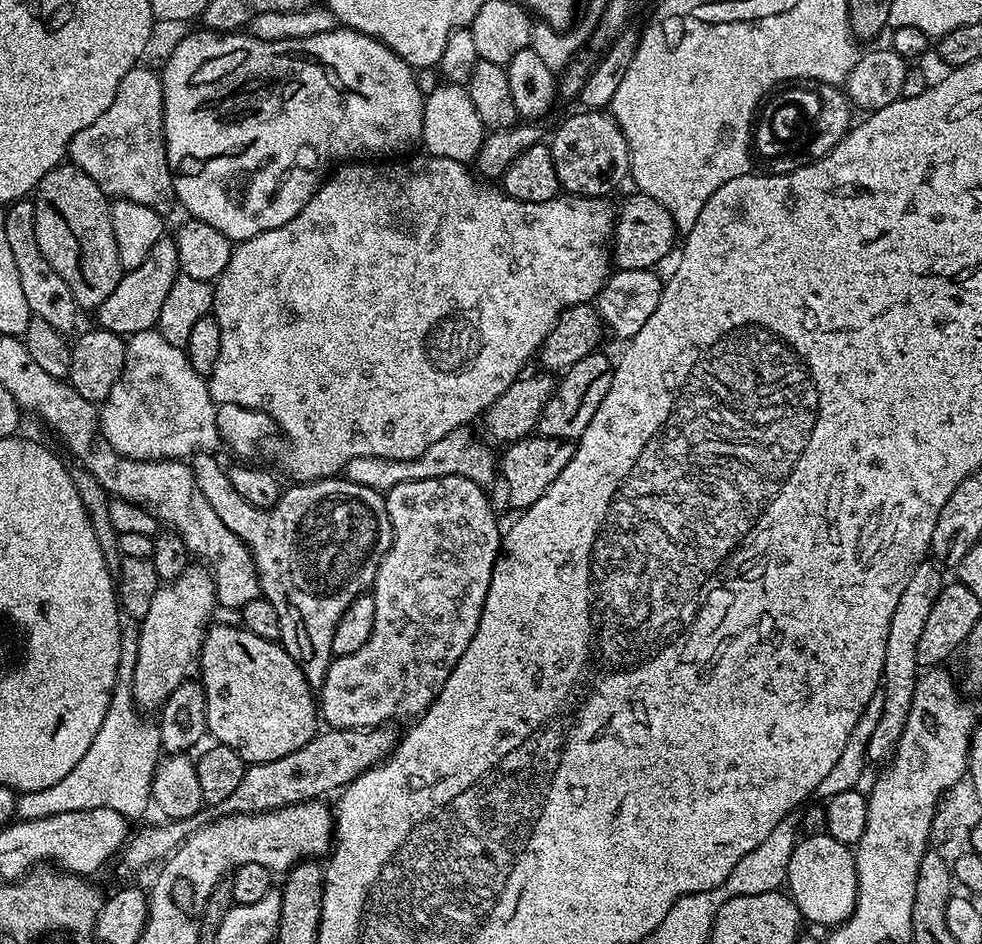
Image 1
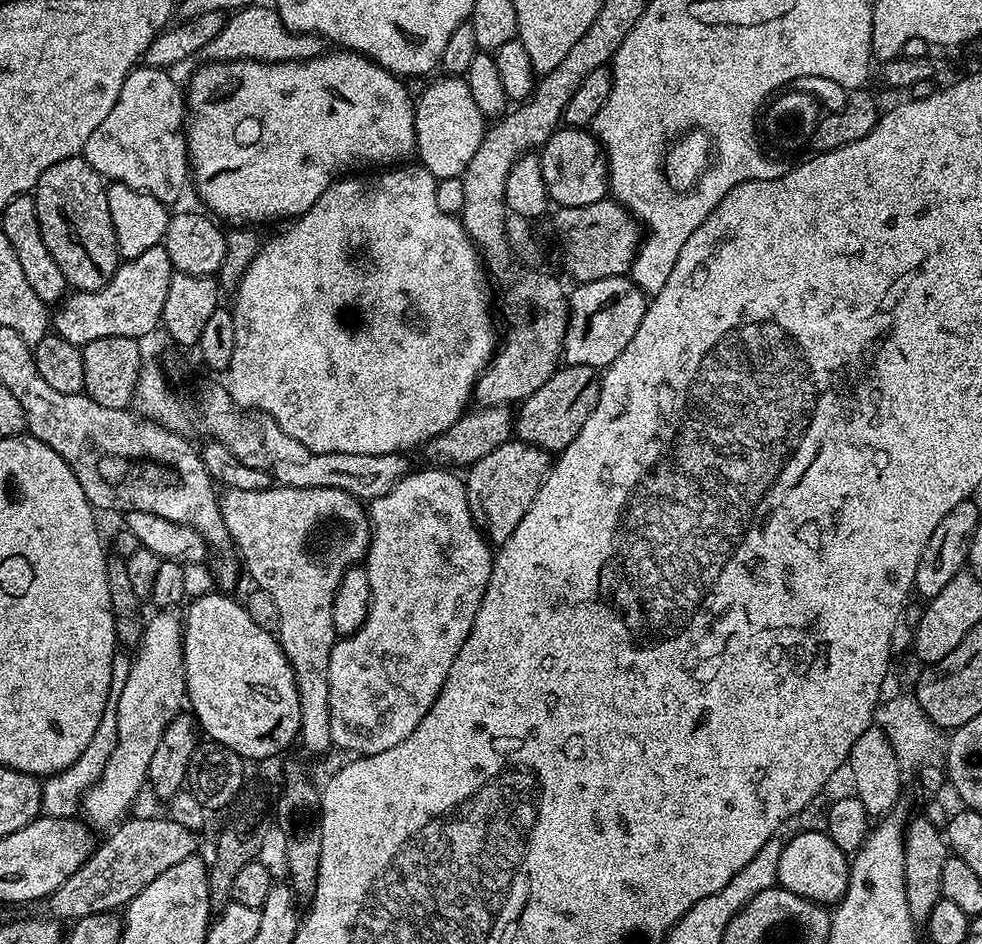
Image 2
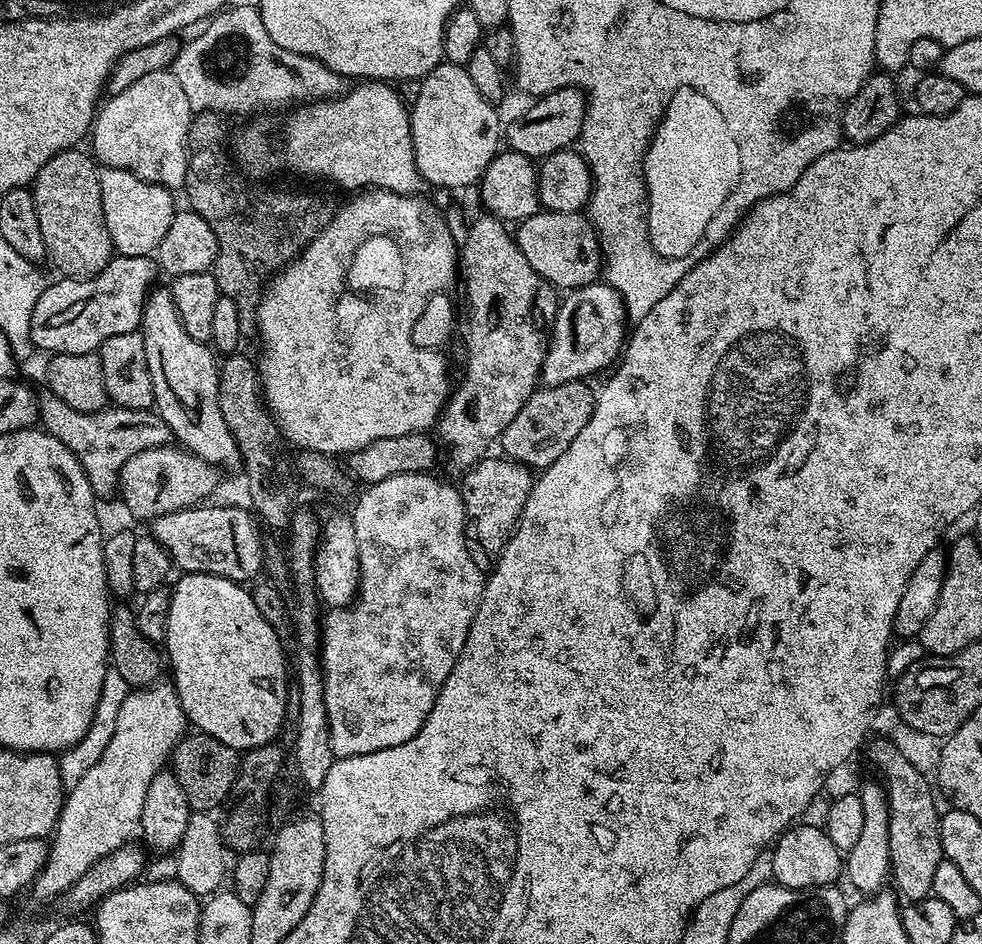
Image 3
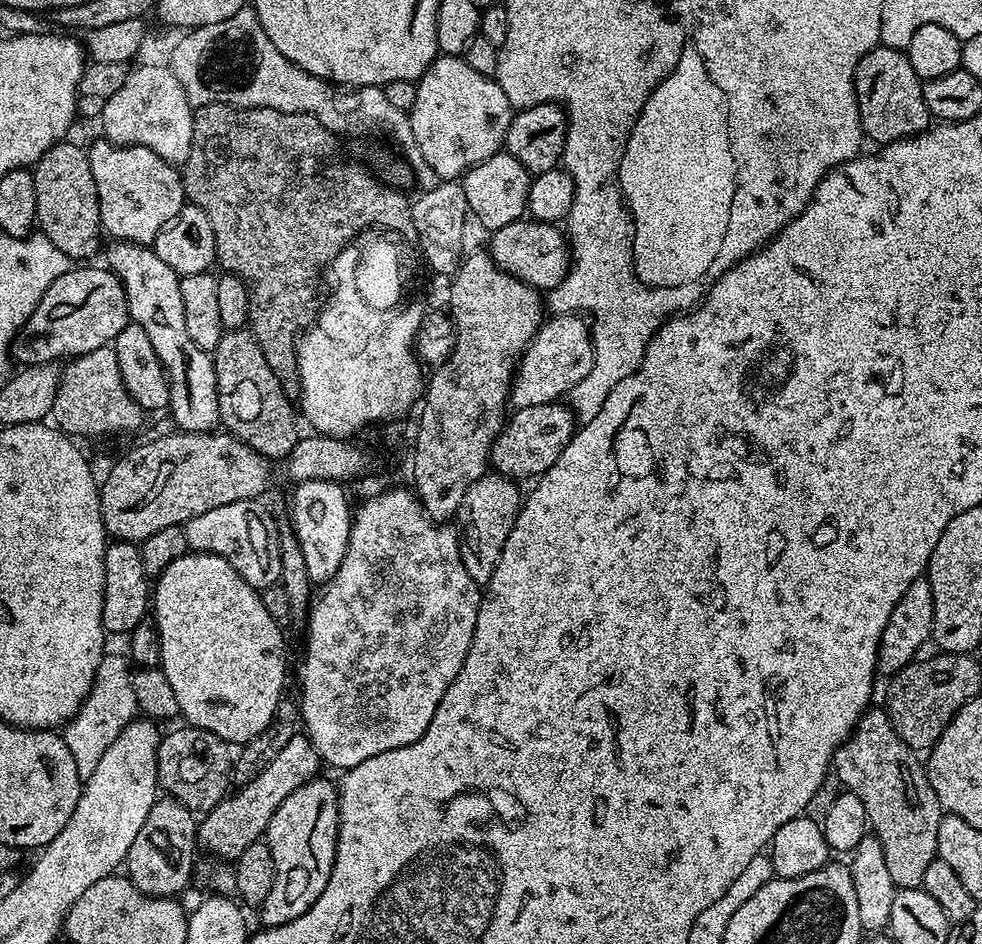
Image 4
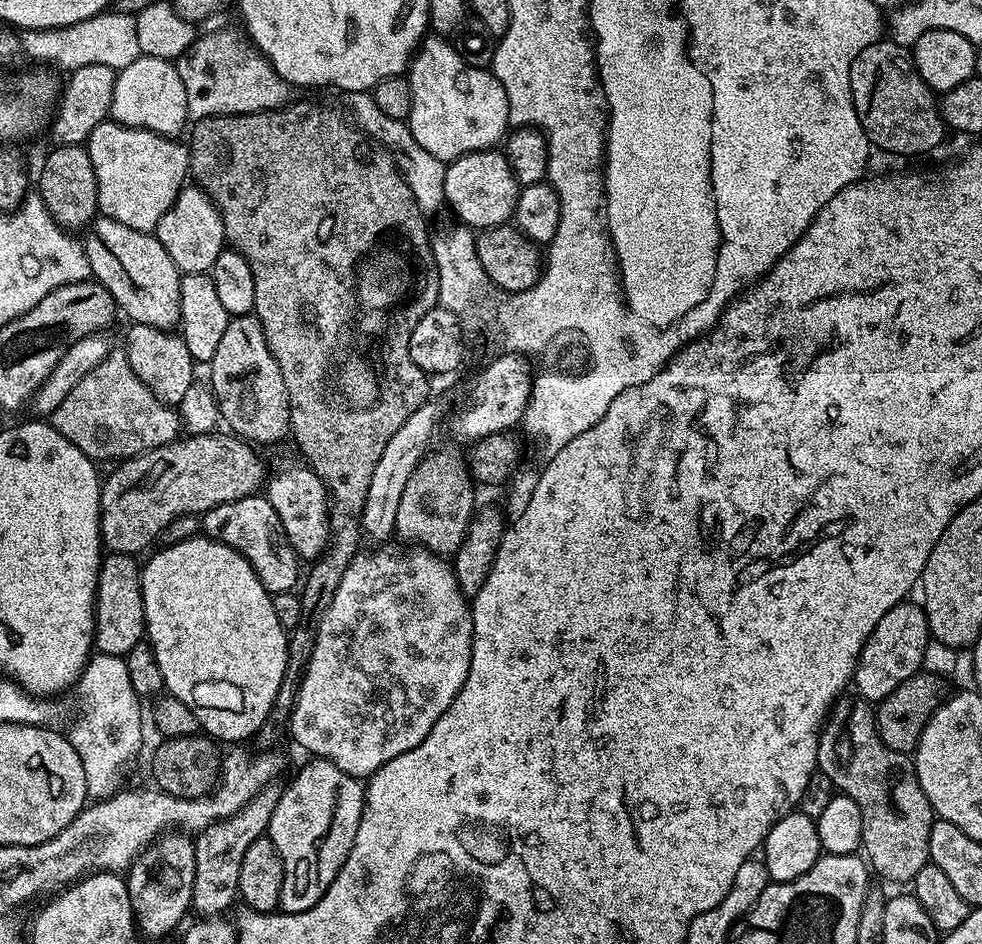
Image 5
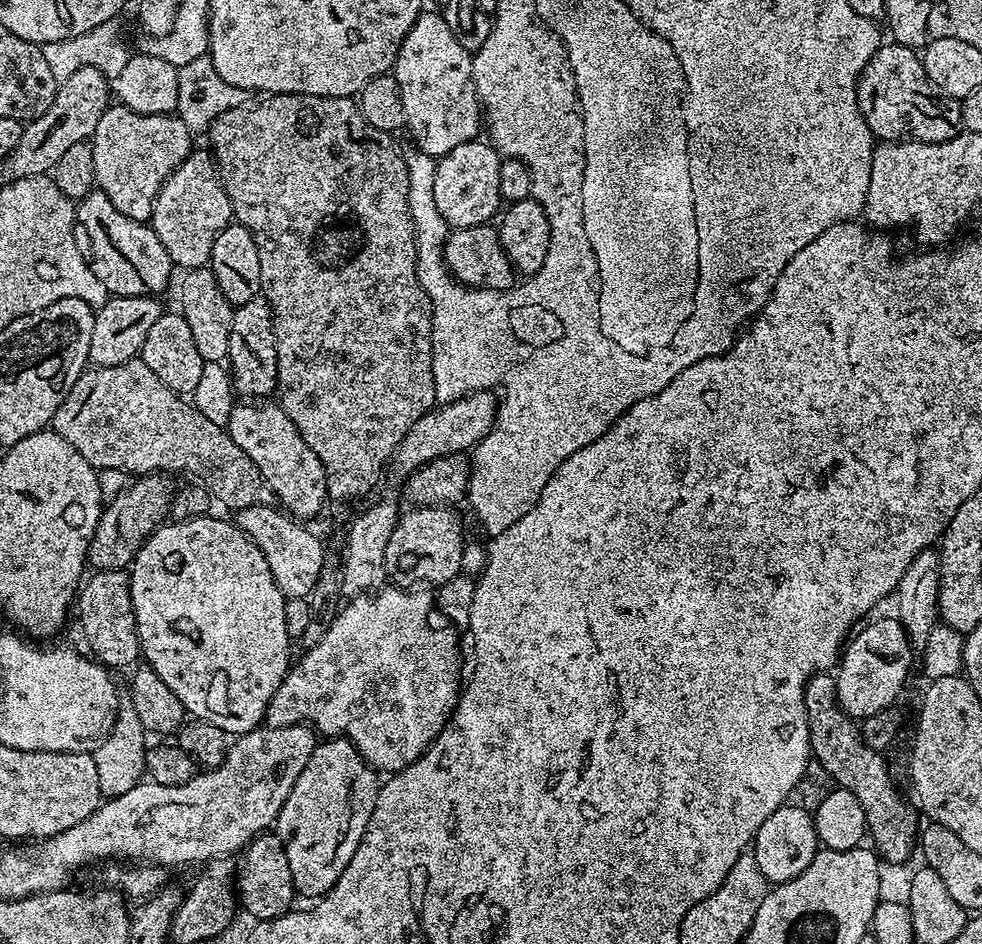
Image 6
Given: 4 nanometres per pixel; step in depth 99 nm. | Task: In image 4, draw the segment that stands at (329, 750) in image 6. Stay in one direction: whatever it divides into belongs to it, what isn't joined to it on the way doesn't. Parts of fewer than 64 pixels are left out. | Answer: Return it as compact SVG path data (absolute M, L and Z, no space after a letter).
M325 778L311 780L300 786L274 810L266 833L266 843L274 858L274 886L266 894L266 902L259 905L261 925L277 928L286 922L294 922L326 890L330 870L336 857L336 843L340 829L340 797L335 783Z

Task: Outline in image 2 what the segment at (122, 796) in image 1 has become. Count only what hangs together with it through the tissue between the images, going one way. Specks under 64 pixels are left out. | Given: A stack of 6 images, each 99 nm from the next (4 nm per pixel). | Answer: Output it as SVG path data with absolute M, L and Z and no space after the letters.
M117 651L112 663L110 694L106 698L106 710L102 710L102 722L98 722L98 730L94 730L94 738L90 738L86 750L82 750L82 754L78 754L76 761L66 766L66 770L43 777L40 803L43 815L54 818L75 817L88 789L95 786L102 770L106 770L106 762L110 762L110 754L114 754L114 746L118 742L118 698L126 687L126 678L131 669L132 656L127 651Z

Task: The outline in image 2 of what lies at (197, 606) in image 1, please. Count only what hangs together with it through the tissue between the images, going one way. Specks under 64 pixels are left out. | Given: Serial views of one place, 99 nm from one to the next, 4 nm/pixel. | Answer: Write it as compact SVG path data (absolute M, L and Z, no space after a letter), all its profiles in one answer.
M160 610L153 620L149 619L144 626L138 647L132 656L132 669L126 678L126 687L118 698L118 742L114 746L114 754L110 754L110 762L106 762L106 770L98 778L93 788L88 789L82 801L82 816L93 829L111 829L121 823L129 815L128 807L136 800L140 787L145 787L150 770L150 758L162 742L163 731L166 730L175 716L181 715L186 704L184 687L184 626L179 615L172 610Z

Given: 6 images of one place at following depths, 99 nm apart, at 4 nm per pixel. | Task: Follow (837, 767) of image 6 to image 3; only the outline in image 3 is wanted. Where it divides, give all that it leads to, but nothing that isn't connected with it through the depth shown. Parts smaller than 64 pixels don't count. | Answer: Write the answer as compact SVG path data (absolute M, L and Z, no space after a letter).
M876 740L870 744L867 745L868 760L884 775L882 783L888 793L891 883L896 883L895 891L905 901L927 900L932 895L938 862L944 859L940 837L942 812L941 809L936 809L936 800L932 797L933 785L930 780L928 785L927 778L916 769L914 761L907 760L900 753L898 745L891 744L888 740Z

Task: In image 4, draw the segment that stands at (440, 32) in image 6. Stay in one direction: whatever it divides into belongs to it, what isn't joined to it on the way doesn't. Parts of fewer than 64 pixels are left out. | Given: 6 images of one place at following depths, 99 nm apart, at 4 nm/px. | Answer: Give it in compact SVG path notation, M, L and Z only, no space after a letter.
M437 55L416 85L410 117L415 141L441 181L455 181L504 148L514 109L491 76L478 74L458 56Z

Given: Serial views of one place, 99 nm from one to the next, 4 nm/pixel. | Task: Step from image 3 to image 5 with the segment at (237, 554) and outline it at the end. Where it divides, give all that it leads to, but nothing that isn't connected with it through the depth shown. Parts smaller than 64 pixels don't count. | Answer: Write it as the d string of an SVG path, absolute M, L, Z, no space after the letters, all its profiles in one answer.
M253 494L234 502L226 502L222 506L214 506L203 513L202 532L238 550L238 554L250 562L266 591L275 594L290 592L297 587L302 576L302 561L286 538L282 522L278 514L274 514L274 506L270 506L267 495Z

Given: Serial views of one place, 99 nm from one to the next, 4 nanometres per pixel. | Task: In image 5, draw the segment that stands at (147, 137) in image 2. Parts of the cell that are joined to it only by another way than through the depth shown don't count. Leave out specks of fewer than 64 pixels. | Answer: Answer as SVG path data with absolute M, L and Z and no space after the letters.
M141 54L136 61L117 71L111 119L122 126L150 130L154 134L179 137L189 123L185 87L177 65L170 60Z

